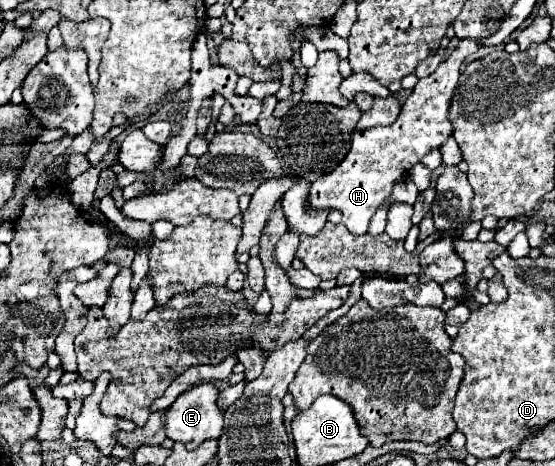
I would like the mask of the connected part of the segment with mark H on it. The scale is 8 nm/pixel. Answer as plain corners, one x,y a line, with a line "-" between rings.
459,40
449,60
441,62
431,76
417,82
413,94
403,104
397,122
391,126
377,126
361,132
355,130
351,150
345,160
333,172
325,174
325,178
319,178
311,184
307,206
327,212
339,210
343,214
343,224
351,234
365,234
371,216
377,212
377,208
389,202
395,182
405,178
407,172
417,162
421,162
429,150
439,148
451,136
447,110
459,82
459,66
469,54
477,52
479,48
483,46
477,46
477,42

